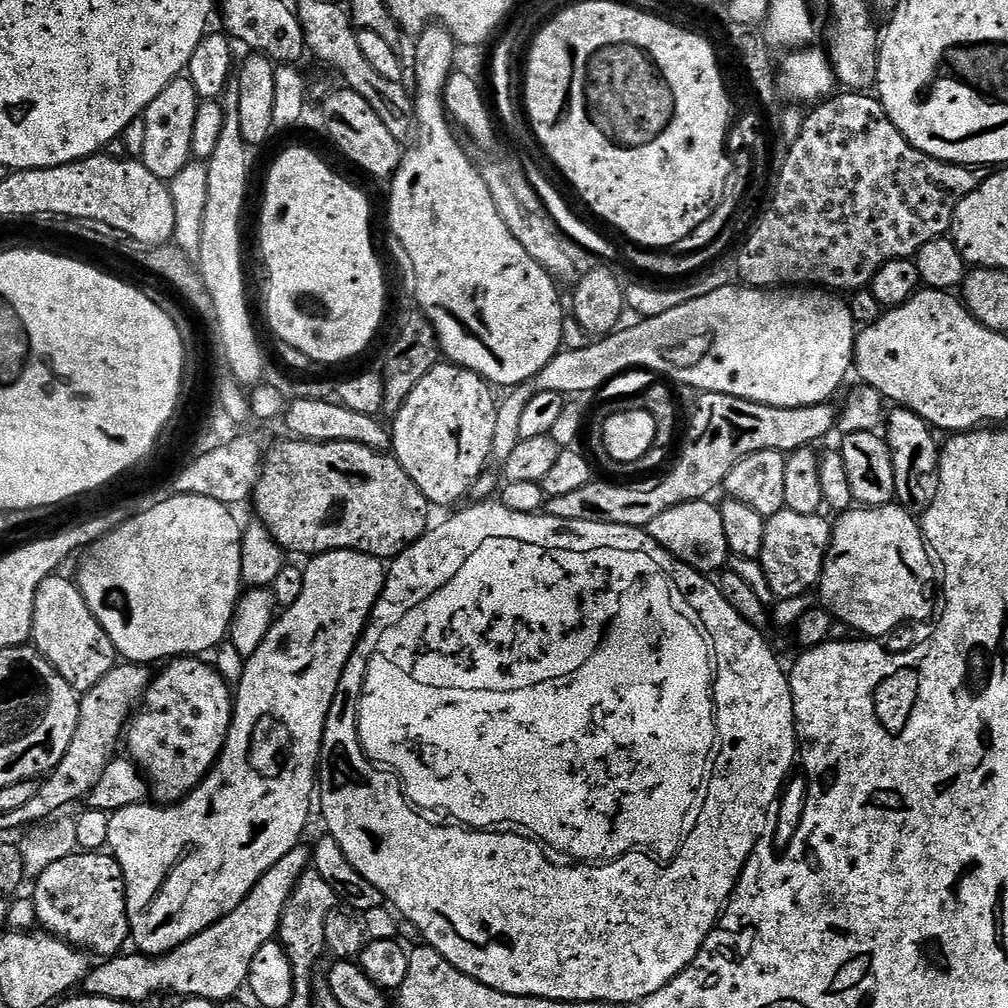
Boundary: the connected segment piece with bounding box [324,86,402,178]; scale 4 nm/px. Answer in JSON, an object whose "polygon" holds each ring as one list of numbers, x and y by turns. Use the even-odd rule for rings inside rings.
{"polygon":[[347,86,341,87,341,92,334,93,324,104,324,124,328,127,329,138,344,151,345,158,353,160,362,171,388,178,400,165,401,141,386,130,382,118,374,114,370,102,366,102,362,94,354,94]]}

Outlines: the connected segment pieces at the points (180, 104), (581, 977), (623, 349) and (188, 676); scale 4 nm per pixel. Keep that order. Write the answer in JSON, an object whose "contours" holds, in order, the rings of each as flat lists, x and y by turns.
{"contours":[[[178,78,150,102,144,111,146,122,146,146,142,162,150,174,165,182,172,181,180,171,193,159,192,139,194,138,194,114,198,114,200,96,187,78]],[[472,502,469,505,469,508,456,510,461,512,454,513,437,528,436,525,429,527,420,539,387,565,384,588,374,606,368,627,342,674,330,714,326,718,318,769,318,812,324,815,327,835,334,837,338,846,342,846,342,854,346,854,350,866,354,866,354,870,358,870,366,882,374,882,385,901,424,935,423,943,438,950,438,954,462,970,462,974,494,990,515,996,630,1006,662,990,662,986,669,984,679,972,685,972,692,965,706,938,724,915,746,862,765,839,768,811,775,806,780,787,792,772,792,763,798,760,798,733,792,691,788,685,789,673,780,665,771,646,764,641,765,633,750,626,750,622,746,622,742,614,738,614,738,610,726,602,719,587,713,581,712,584,708,581,711,579,705,573,695,572,681,560,675,560,664,547,654,542,654,538,648,536,645,529,606,522,565,524,562,518,547,514,514,514,499,502]],[[730,283,722,289,714,290,713,293,704,294,700,298,694,298,684,305,680,305,669,310,666,314,658,317,646,317,637,319,637,324,621,327,610,336,601,336,593,339,585,346,584,349,568,349,556,353,556,357,545,366,537,376,530,378,526,382,517,384,515,388,507,393,508,396,499,401,496,410,496,421,494,422,494,442,492,443,491,459,496,462,503,462,506,458,510,458,510,453,514,451,514,446,518,446,520,441,520,423,522,422,522,410,526,410,526,406,530,406,530,402,534,398,538,398,538,394,546,394,547,392,556,392,559,396,565,398,580,398,583,392,596,392,603,384,611,382,615,376,620,376,623,372,628,372,631,368,649,368,652,372,661,372,664,376,669,376,672,380,677,380,680,384,685,384,688,388,697,388,697,393,717,392,718,394,733,395,734,398,742,398,750,402,758,402,765,404,771,408,797,408,798,406,814,406,822,404,833,399,832,395,839,390,847,378,848,372,853,371,854,357,856,355,856,334,858,325,851,316,849,305,845,303,839,295,833,294,828,290,821,290,815,286,796,286,791,290,769,290,766,288,750,288,747,286,739,286,736,288,735,283]],[[176,658,160,673,151,677,151,683,144,692,134,715,126,729,128,752,133,764,144,773,150,796,157,805,176,804,179,800,195,790,212,771,216,759,224,750,228,741,228,731,232,725,232,709,234,707,234,692,228,689,228,680,216,673,215,667,208,664,204,658]]]}

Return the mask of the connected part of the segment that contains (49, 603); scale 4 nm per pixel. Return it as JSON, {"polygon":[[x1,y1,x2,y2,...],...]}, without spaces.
{"polygon":[[62,574,48,576,37,588,34,598,34,616,31,643,58,670,62,678,78,694,88,692,110,674,118,664,118,653,114,642,102,630,98,618,86,606,84,595,71,579]]}

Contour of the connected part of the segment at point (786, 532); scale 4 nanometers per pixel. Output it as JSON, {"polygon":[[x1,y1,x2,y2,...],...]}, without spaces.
{"polygon":[[784,509,767,517,763,554,759,562,768,579,775,599,790,600,806,593,819,583,829,542,832,541,832,524,821,513,795,514]]}

